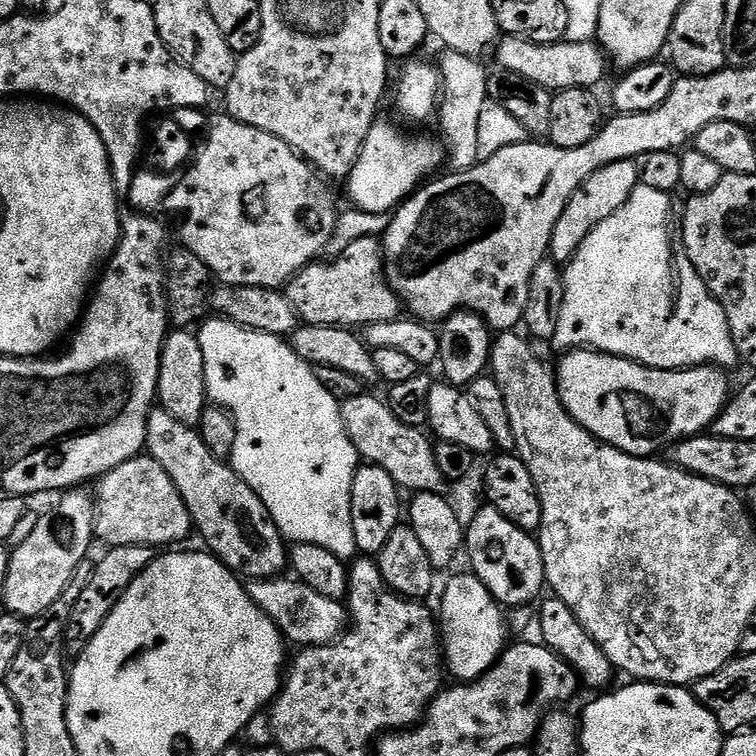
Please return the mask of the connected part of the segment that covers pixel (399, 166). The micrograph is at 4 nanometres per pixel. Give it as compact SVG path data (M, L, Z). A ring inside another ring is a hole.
M377 119L370 134L366 134L362 154L358 154L358 162L354 162L354 170L346 178L351 207L378 215L398 209L446 160L445 145L439 139L407 136L398 125L384 119Z

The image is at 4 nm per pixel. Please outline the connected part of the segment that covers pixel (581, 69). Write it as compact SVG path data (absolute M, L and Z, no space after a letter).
M504 36L495 45L494 57L501 69L506 72L519 74L530 82L538 82L553 94L571 88L595 89L596 84L604 80L604 75L610 68L610 60L603 48L596 42L570 42L567 38L559 40L556 44L539 44L530 42L526 38Z

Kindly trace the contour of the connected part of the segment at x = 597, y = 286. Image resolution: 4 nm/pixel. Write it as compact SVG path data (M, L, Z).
M637 184L634 194L622 206L622 210L614 210L606 222L598 222L590 234L578 246L574 258L569 260L564 268L564 297L562 298L562 314L558 314L558 330L554 330L554 338L550 342L551 347L557 348L557 353L573 351L577 348L591 348L597 352L605 352L611 356L621 356L627 360L633 360L639 364L645 364L651 368L662 370L674 370L675 368L703 368L705 366L719 366L725 370L732 370L738 364L734 338L730 334L730 326L722 306L712 297L710 290L702 282L702 278L694 270L690 258L683 250L672 252L672 199L669 193L662 190L650 190L650 186Z

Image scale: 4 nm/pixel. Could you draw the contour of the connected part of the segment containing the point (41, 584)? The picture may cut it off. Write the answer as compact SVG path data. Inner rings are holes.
M68 490L59 497L56 509L47 516L41 515L30 538L22 546L11 549L8 558L6 586L2 589L4 604L9 613L21 618L42 614L74 578L74 570L83 560L89 559L88 547L96 535L96 505L93 497L84 490Z

